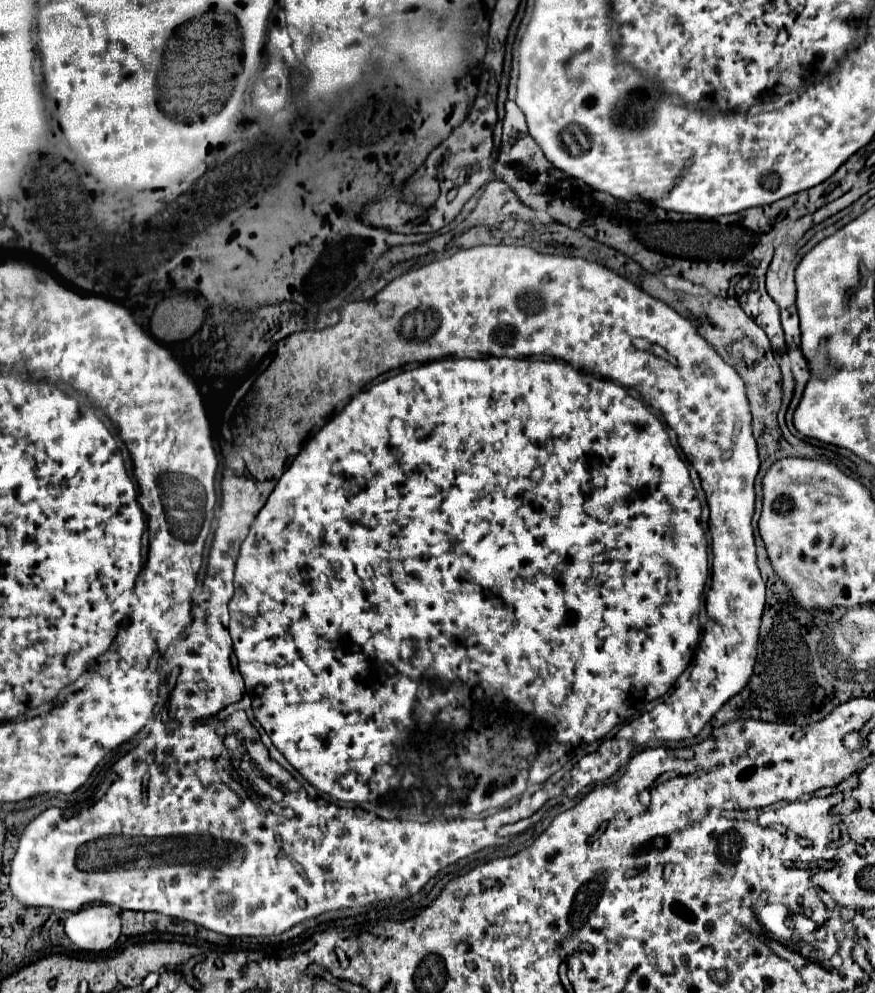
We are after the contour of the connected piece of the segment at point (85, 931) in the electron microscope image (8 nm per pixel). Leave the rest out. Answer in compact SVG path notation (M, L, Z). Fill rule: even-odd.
M89 905L67 917L65 933L79 949L105 951L119 939L121 917L111 905Z

